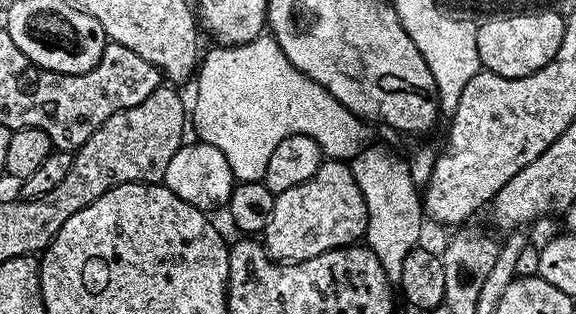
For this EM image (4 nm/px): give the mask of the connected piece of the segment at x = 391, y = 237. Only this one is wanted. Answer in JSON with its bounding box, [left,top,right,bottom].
[350,144,426,278]

